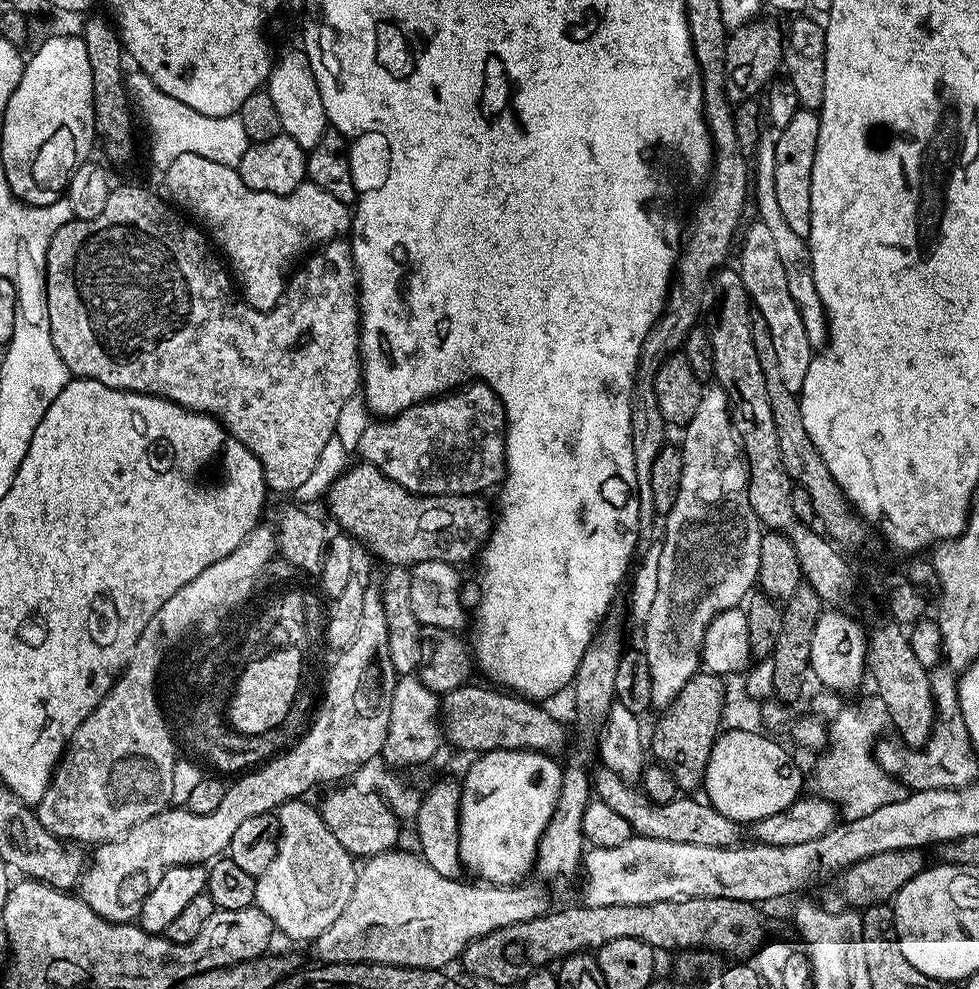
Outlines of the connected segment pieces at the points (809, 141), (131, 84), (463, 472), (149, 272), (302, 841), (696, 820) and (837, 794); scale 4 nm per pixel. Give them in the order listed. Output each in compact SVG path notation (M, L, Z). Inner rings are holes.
M801 110L790 118L790 126L779 129L775 137L774 191L778 197L778 207L782 209L782 218L786 218L790 230L805 238L810 234L810 178L814 170L819 129L819 115L812 110Z
M133 67L125 71L124 86L135 111L139 115L141 112L148 123L148 134L152 138L152 160L157 164L157 169L168 168L170 162L182 154L202 154L202 158L210 158L210 162L222 162L222 166L231 168L236 168L242 162L242 154L246 154L250 141L239 115L198 114L198 110L190 110L190 106L178 102L178 98L170 98L170 94L158 90L158 86L154 86L152 79L141 68Z
M472 382L459 390L410 406L396 416L372 423L376 424L366 425L360 436L359 459L382 470L386 478L398 482L398 486L408 492L418 496L475 496L487 493L487 488L495 489L503 481L506 471L504 404L489 384Z
M124 184L121 188L119 188L119 186L113 187L111 194L106 198L106 206L102 209L102 214L98 214L98 218L90 218L89 220L78 220L73 218L70 223L66 226L62 226L56 231L48 247L46 262L44 263L44 300L48 304L50 338L53 339L54 348L61 356L73 377L81 380L96 380L103 387L117 388L117 390L122 393L140 392L142 396L162 396L165 400L172 400L174 404L180 405L181 409L189 412L203 412L205 416L212 416L234 437L237 444L243 446L244 451L252 453L252 459L256 460L262 468L264 484L269 493L272 491L294 494L298 490L298 486L302 486L302 482L306 482L306 478L310 478L310 474L314 474L314 470L318 466L318 458L322 458L322 450L326 450L326 442L330 442L337 435L336 427L340 424L340 415L343 414L344 407L351 402L352 395L354 395L355 392L357 395L358 389L362 384L362 365L360 362L360 285L356 279L356 263L352 257L352 245L344 238L328 241L319 251L307 257L306 263L308 263L308 265L306 265L305 268L303 268L303 266L297 267L295 271L291 273L288 283L284 286L284 296L282 299L279 300L269 312L259 312L258 310L248 307L247 304L241 302L237 297L236 301L235 298L228 293L228 280L224 277L225 265L223 263L220 265L219 262L216 261L217 253L214 251L209 237L205 235L195 223L185 219L175 207L169 206L167 203L165 204L166 205L164 205L148 188L139 188L136 184Z
M307 799L288 800L281 804L278 809L278 819L280 822L280 841L278 842L278 854L274 862L270 862L270 867L256 877L256 902L258 907L271 918L275 931L284 936L289 936L292 940L308 940L314 942L323 934L332 922L345 909L350 901L351 890L354 888L356 873L358 869L357 861L334 838L332 831L324 824L319 811L307 804Z
M604 765L593 769L591 775L593 793L610 806L616 814L626 818L632 827L633 833L638 836L654 837L668 842L681 842L696 846L718 846L719 848L735 847L741 840L741 825L735 820L726 818L707 801L694 800L677 796L675 799L664 804L653 804L648 796L633 788L620 775L616 774Z
M869 696L860 706L843 705L836 718L830 721L827 744L818 756L821 757L812 776L810 774L811 791L838 807L841 817L848 821L869 815L906 794L902 782L881 769L876 761L874 736L890 726L890 714L880 696Z

